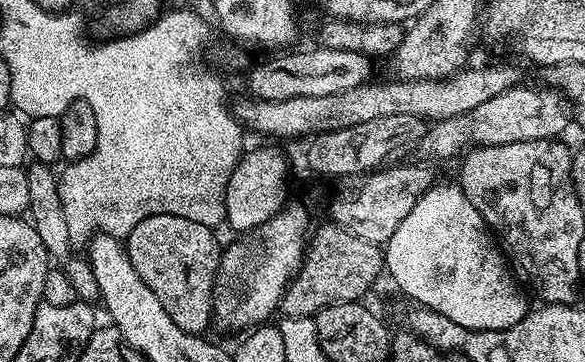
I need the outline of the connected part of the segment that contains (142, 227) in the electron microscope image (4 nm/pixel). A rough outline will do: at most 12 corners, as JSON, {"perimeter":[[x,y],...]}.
{"perimeter":[[151,215],[123,244],[188,333],[213,321],[222,246],[210,226]]}

